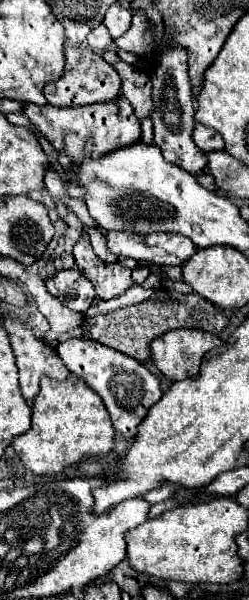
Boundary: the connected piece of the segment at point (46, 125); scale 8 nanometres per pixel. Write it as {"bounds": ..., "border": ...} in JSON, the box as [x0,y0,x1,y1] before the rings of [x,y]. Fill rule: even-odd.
{"bounds":[24,98,140,162],"border":[[[116,98],[114,102],[100,102],[90,106],[38,106],[38,104],[26,104],[24,114],[30,118],[30,122],[50,140],[50,144],[58,152],[66,152],[68,156],[78,162],[78,158],[92,156],[98,158],[110,150],[116,150],[120,146],[128,146],[130,142],[140,140],[140,120],[134,114],[134,106],[124,98]]]}

